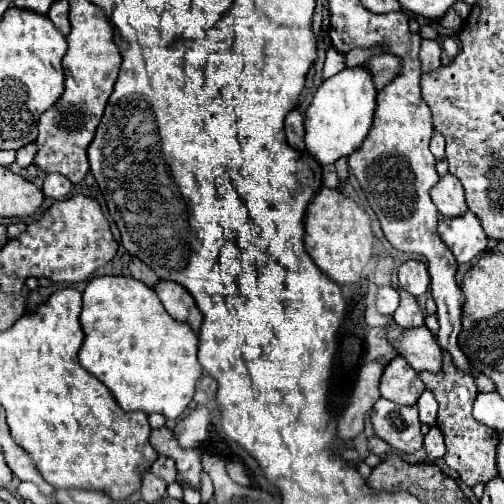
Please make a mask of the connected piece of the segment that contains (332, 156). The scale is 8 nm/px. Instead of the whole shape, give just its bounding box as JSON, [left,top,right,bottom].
[304,66,376,166]

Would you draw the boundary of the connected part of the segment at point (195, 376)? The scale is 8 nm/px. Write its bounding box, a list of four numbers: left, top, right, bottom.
[80,276,204,418]

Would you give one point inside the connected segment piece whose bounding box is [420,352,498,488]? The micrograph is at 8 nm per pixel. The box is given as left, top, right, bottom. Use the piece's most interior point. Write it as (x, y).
(471, 446)

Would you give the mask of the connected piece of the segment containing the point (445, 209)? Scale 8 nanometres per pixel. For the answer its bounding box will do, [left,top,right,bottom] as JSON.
[430,172,468,218]

